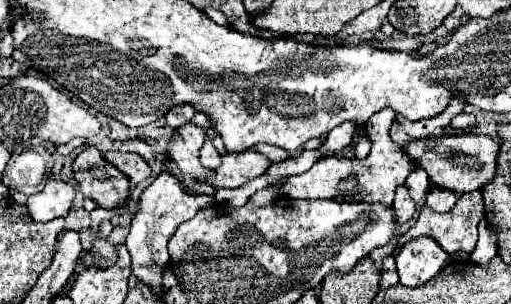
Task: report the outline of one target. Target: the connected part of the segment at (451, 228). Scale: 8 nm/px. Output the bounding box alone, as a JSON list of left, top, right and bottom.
[399,192,485,254]

